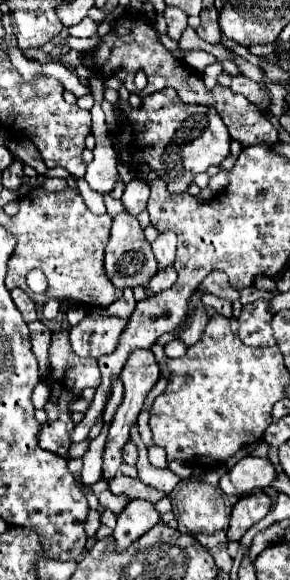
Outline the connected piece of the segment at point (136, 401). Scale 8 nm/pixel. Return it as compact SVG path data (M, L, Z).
M136 349L136 351L132 351L132 355L128 357L128 361L126 361L122 373L120 373L120 379L124 383L124 401L118 407L118 411L116 411L116 415L112 419L110 431L108 431L108 439L106 439L106 447L104 447L104 455L102 455L102 479L108 481L108 479L112 479L118 473L118 467L122 465L122 447L130 439L130 427L136 421L138 413L142 411L144 397L156 385L158 377L160 377L160 367L158 367L158 361L156 361L154 353L150 349Z

